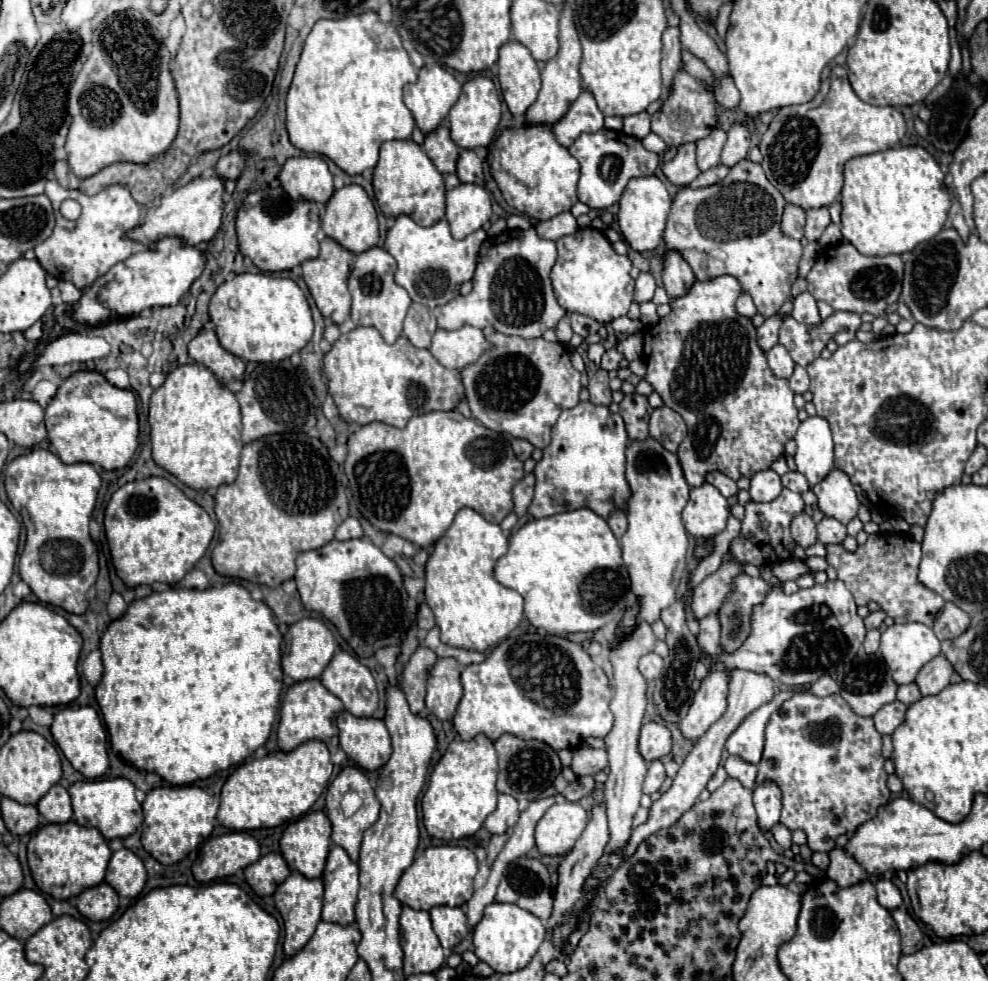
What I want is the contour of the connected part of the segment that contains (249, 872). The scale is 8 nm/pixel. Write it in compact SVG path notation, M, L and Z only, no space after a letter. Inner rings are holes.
M271 852L261 856L257 864L245 868L245 880L257 896L271 896L275 888L289 876L289 868L281 854Z

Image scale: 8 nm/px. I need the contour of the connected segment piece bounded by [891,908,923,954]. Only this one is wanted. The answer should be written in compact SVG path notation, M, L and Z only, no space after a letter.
M897 908L891 912L891 916L897 922L897 928L901 932L903 954L913 954L913 952L921 950L923 948L923 932L921 932L919 924L907 914L907 910Z

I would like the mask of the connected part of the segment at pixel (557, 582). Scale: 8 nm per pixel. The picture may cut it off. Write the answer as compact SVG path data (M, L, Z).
M589 508L561 512L521 526L509 538L507 554L495 564L495 580L523 596L527 620L535 628L543 628L547 634L563 636L569 632L595 632L625 610L627 584L623 576L621 546L607 522Z

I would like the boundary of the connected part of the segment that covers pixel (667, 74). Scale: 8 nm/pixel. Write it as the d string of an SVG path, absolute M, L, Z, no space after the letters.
M669 26L663 32L663 60L661 60L661 74L665 88L671 86L673 74L681 68L681 32L677 26Z

